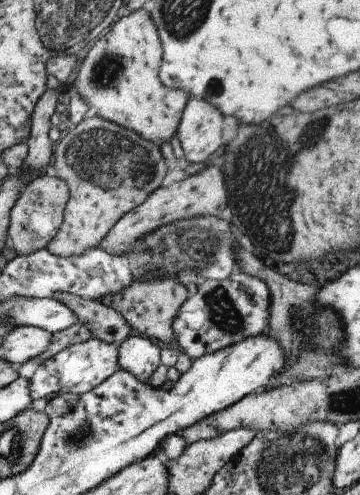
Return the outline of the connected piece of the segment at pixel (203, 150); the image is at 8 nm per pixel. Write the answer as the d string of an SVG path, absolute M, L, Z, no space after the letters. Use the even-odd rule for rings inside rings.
M190 97L179 120L175 134L180 140L187 160L208 162L223 147L223 112L211 102L200 97Z

